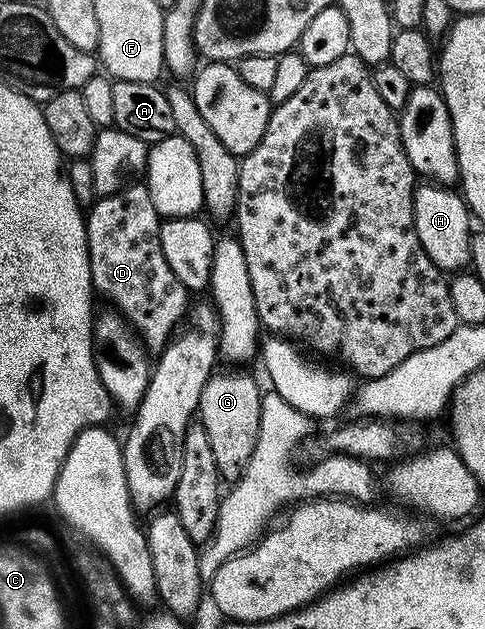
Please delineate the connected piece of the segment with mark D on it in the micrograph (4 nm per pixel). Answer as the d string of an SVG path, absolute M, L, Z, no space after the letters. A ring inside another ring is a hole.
M131 182L112 196L98 197L95 203L90 205L85 219L92 289L98 295L100 292L111 303L108 305L134 328L136 336L143 341L143 347L148 353L162 352L168 340L176 335L189 311L189 289L177 282L177 274L173 274L169 262L165 262L165 254L161 254L161 217L157 214L157 206L153 206L153 198L149 198L146 183Z

